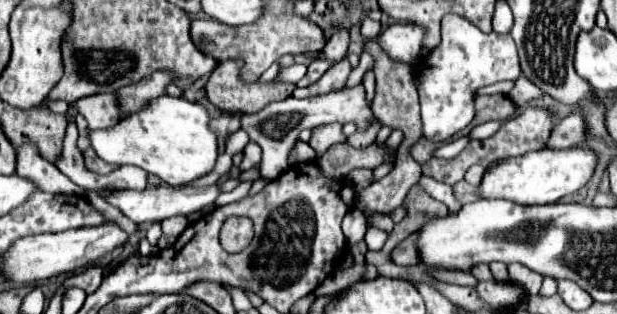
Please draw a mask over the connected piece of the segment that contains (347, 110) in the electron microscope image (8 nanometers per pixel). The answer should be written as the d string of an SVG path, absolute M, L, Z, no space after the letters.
M364 85L344 87L326 95L316 95L308 99L284 99L278 103L270 103L258 115L242 115L242 129L262 147L260 175L264 179L274 181L284 171L288 171L288 151L294 145L298 133L302 129L310 129L310 125L330 125L330 123L354 123L356 131L366 131L374 123L372 103L366 99Z

